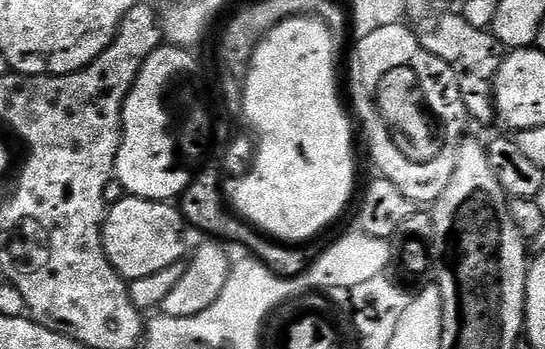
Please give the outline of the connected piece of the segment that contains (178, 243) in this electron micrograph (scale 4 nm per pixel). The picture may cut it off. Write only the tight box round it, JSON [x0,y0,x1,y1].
[102,195,186,281]

